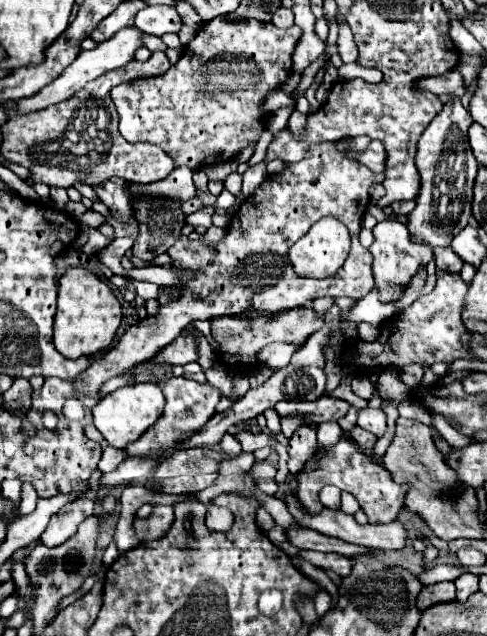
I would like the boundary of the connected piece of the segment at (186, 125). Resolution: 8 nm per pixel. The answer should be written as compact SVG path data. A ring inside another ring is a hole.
M217 17L203 23L195 39L183 49L185 55L171 65L165 75L121 83L111 91L119 113L119 133L125 139L135 139L135 143L159 145L173 157L177 167L185 165L193 171L213 163L231 161L231 157L235 159L247 145L257 145L261 133L265 131L265 121L269 117L269 113L263 109L265 97L291 77L291 55L301 35L303 31L297 25L277 29L273 23L261 23L257 19L231 23Z

